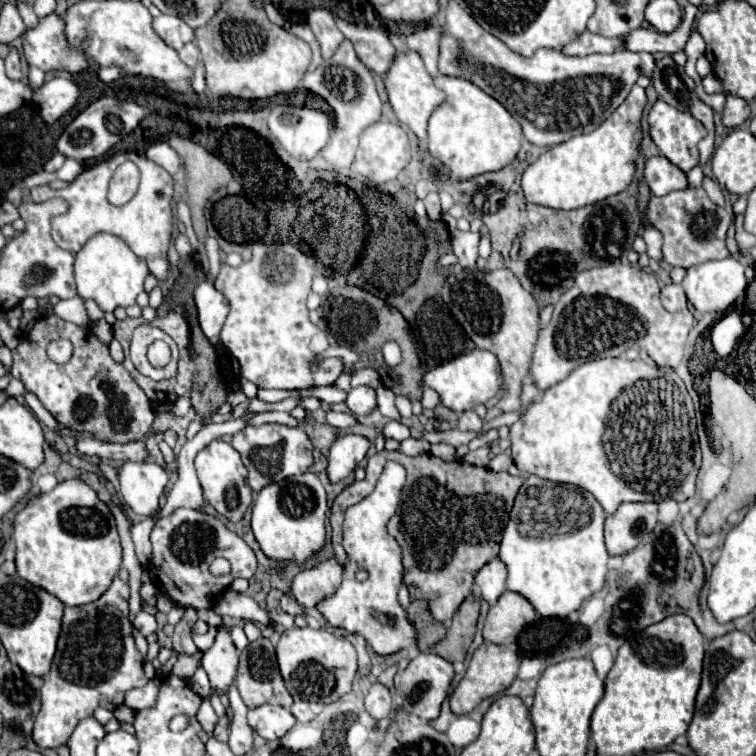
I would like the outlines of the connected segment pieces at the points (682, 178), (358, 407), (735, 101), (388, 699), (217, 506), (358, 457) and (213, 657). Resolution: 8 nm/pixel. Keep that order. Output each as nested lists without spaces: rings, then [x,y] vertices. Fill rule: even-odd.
[[[650,156],[644,162],[644,178],[654,196],[666,196],[668,192],[688,188],[686,174],[680,172],[680,168],[676,168],[664,156]]]
[[[358,386],[348,394],[346,406],[356,416],[368,416],[376,408],[376,392],[372,388],[368,388],[368,386]]]
[[[728,94],[726,96],[726,108],[722,112],[722,120],[724,120],[724,126],[740,126],[746,118],[750,116],[750,106],[744,98],[738,98],[738,96],[732,96]]]
[[[374,682],[368,696],[366,696],[366,700],[364,700],[364,704],[366,704],[368,714],[378,718],[378,720],[388,718],[392,714],[392,696],[390,696],[390,692],[384,684]]]
[[[214,440],[210,446],[206,446],[196,456],[196,472],[198,472],[198,480],[202,484],[206,502],[218,514],[222,514],[226,520],[240,522],[244,518],[248,506],[252,504],[252,490],[248,488],[248,482],[246,482],[248,470],[244,468],[244,464],[240,460],[240,454],[228,442]]]
[[[356,434],[338,436],[328,454],[328,468],[326,468],[328,480],[336,484],[348,478],[354,472],[354,468],[364,460],[370,446],[372,444],[364,436]]]
[[[222,624],[216,630],[214,644],[202,652],[200,666],[206,670],[212,688],[222,694],[234,682],[238,668],[238,650],[230,640],[228,628]]]

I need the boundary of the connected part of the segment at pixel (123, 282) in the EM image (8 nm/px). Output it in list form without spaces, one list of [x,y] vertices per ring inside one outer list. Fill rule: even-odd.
[[[98,234],[86,242],[86,246],[76,254],[76,284],[78,296],[82,300],[94,300],[104,312],[114,312],[118,306],[128,308],[136,304],[140,292],[144,292],[144,278],[148,276],[148,266],[140,260],[118,236]]]

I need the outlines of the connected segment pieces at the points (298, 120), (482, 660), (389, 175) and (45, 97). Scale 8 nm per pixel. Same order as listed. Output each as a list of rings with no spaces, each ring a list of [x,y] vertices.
[[[276,106],[268,118],[270,132],[282,148],[300,160],[314,158],[330,140],[330,120],[320,110]]]
[[[484,642],[472,654],[472,660],[470,660],[470,666],[468,666],[464,678],[460,680],[454,694],[450,696],[450,710],[458,716],[472,712],[484,698],[490,698],[490,696],[496,696],[496,694],[504,692],[514,682],[514,678],[518,674],[518,668],[520,668],[520,656],[518,656],[516,648]]]
[[[376,122],[360,134],[360,144],[356,150],[356,158],[352,162],[352,172],[366,176],[374,182],[390,182],[406,168],[408,162],[410,162],[410,142],[406,132],[398,124]]]
[[[56,76],[34,92],[34,102],[40,106],[40,116],[44,122],[52,124],[76,104],[78,94],[78,86],[72,80]]]

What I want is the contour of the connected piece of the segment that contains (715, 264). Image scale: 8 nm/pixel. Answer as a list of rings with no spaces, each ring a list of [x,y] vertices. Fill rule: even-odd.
[[[728,256],[724,260],[710,260],[710,262],[692,266],[686,270],[686,278],[682,282],[682,288],[688,296],[688,302],[698,312],[726,312],[746,292],[744,266],[738,260],[734,260],[732,256]]]

